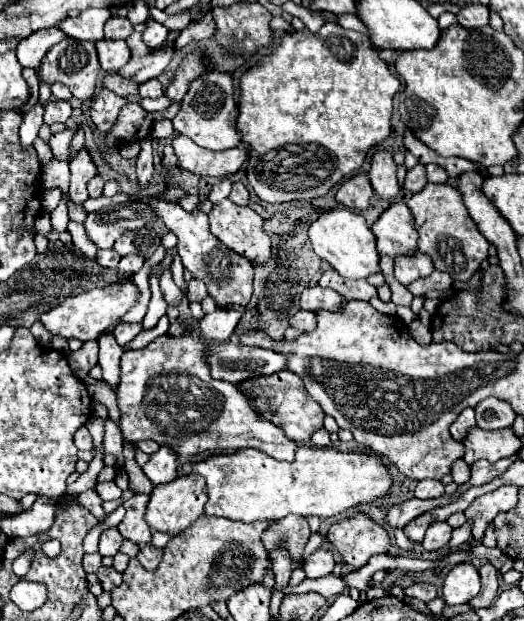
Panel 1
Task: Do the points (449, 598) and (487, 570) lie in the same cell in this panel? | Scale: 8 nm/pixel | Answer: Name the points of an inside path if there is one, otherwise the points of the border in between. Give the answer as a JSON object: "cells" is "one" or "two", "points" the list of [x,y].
{"cells":"two","points":[[469,603],[472,600],[472,597],[476,597],[476,595],[478,595],[481,589],[481,577],[478,569]]}

